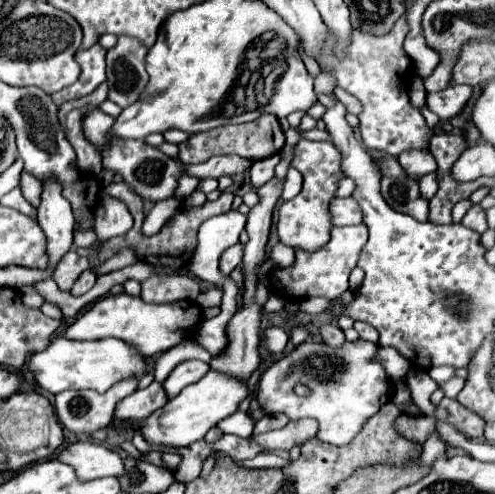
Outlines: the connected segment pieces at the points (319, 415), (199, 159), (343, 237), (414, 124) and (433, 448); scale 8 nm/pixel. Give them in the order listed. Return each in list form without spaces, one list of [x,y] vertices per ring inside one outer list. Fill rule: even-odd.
[[[304,341],[288,355],[276,359],[268,371],[260,377],[256,401],[260,409],[268,415],[284,413],[292,421],[302,417],[312,417],[318,421],[316,437],[330,445],[344,445],[354,439],[362,423],[372,417],[382,403],[390,397],[390,379],[380,363],[374,361],[378,345],[368,341],[344,343],[340,347],[330,347],[326,343]],[[296,385],[306,385],[310,389],[308,397],[298,397],[294,393]]]
[[[262,115],[256,121],[250,123],[242,123],[242,125],[224,125],[224,127],[216,127],[212,131],[206,133],[194,133],[188,137],[188,141],[180,143],[180,153],[178,159],[182,163],[204,163],[214,155],[240,155],[240,157],[248,157],[248,159],[264,159],[270,155],[276,155],[282,151],[286,139],[282,133],[282,127],[278,123],[278,119],[274,115]]]
[[[350,225],[350,227],[332,227],[330,231],[330,241],[322,245],[318,251],[310,253],[304,249],[296,249],[296,259],[290,267],[276,267],[272,271],[270,283],[272,283],[272,293],[280,295],[286,301],[292,299],[308,299],[308,297],[326,297],[326,299],[336,299],[344,291],[348,291],[348,275],[356,267],[356,259],[360,253],[360,247],[368,239],[368,229],[360,225]]]
[[[402,17],[394,25],[392,33],[384,35],[384,37],[364,35],[362,31],[354,29],[354,33],[352,33],[352,47],[348,47],[348,59],[344,59],[344,61],[340,61],[340,59],[336,59],[332,55],[332,35],[328,37],[328,47],[324,49],[324,63],[328,63],[328,67],[332,67],[332,71],[336,71],[338,87],[346,89],[354,97],[358,97],[360,103],[362,103],[362,113],[358,115],[362,143],[366,145],[366,149],[386,151],[386,153],[390,153],[396,159],[400,157],[400,153],[410,151],[410,149],[422,149],[422,151],[428,149],[430,147],[430,139],[432,139],[432,131],[426,125],[426,119],[408,101],[408,83],[412,79],[412,75],[408,71],[412,69],[412,59],[402,49],[402,41],[404,41],[406,33],[408,33],[408,25],[406,25],[406,19]]]
[[[430,437],[430,439],[424,443],[424,453],[422,453],[420,461],[422,461],[424,465],[432,465],[444,449],[446,449],[446,447],[444,447],[444,443],[442,443],[438,437]]]

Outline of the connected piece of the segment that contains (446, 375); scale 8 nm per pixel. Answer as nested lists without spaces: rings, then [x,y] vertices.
[[[442,365],[442,367],[434,367],[432,371],[428,371],[428,375],[430,375],[438,385],[440,385],[440,383],[448,381],[448,379],[454,375],[454,369],[448,367],[448,365]]]

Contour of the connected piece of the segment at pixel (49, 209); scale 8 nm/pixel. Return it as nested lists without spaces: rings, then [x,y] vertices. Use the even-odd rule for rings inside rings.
[[[44,179],[42,201],[38,205],[38,223],[48,239],[48,257],[50,269],[56,267],[60,257],[72,247],[72,229],[74,213],[68,199],[62,195],[62,187],[56,179]]]

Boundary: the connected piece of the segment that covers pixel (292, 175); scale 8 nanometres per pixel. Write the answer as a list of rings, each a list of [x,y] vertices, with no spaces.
[[[290,165],[290,167],[288,167],[288,175],[286,175],[286,181],[284,181],[282,199],[284,199],[284,201],[288,201],[288,199],[296,197],[296,195],[300,193],[300,189],[302,189],[302,181],[304,181],[302,173],[300,173],[300,171],[296,171],[296,169]]]

